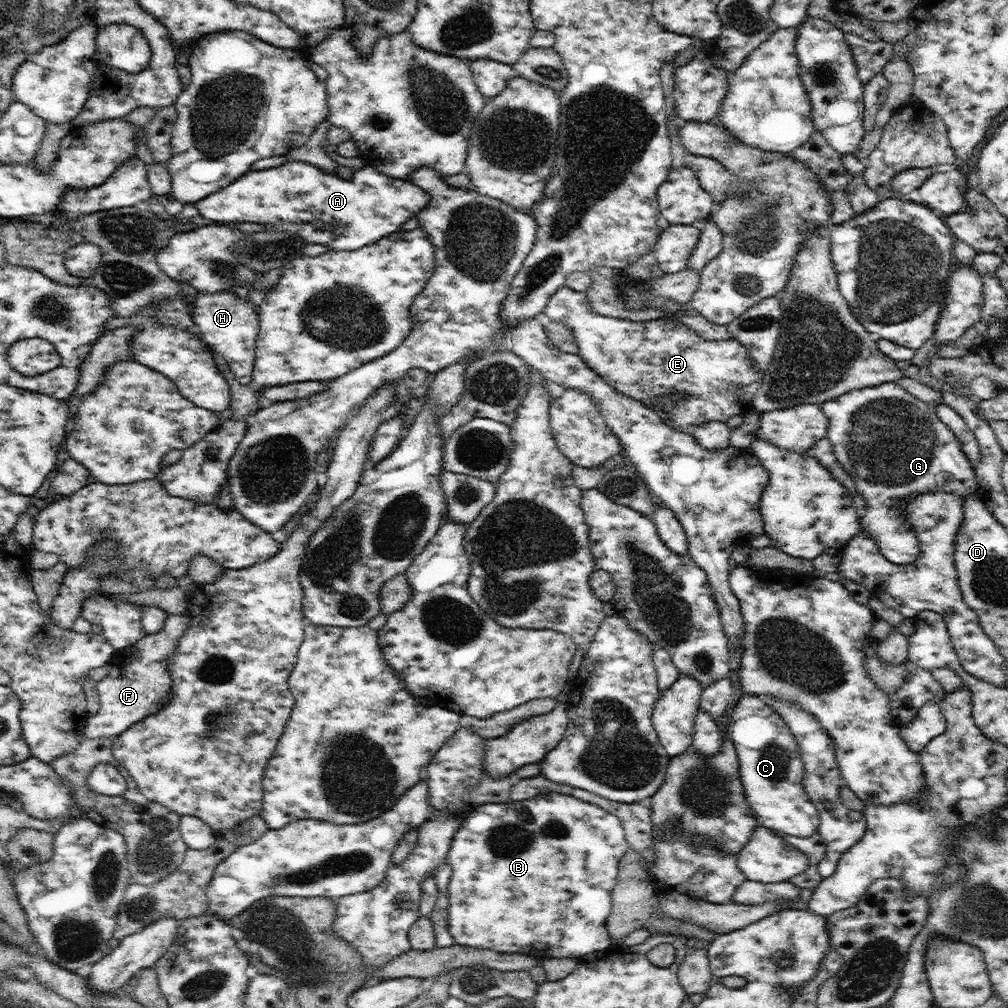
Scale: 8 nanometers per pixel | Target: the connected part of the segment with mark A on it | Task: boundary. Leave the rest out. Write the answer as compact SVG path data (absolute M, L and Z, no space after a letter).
M300 160L286 161L282 166L276 168L267 168L266 170L260 168L256 171L250 170L248 173L243 174L240 178L237 178L224 188L221 188L214 194L209 194L206 198L202 198L198 202L194 203L195 207L199 210L200 214L204 218L210 220L218 220L220 223L240 223L240 222L257 222L258 224L264 224L266 228L273 228L273 230L280 230L295 234L296 237L300 237L303 241L312 244L324 244L329 249L334 250L358 250L364 245L369 245L374 242L378 242L382 237L388 237L393 232L402 230L402 225L410 218L416 216L425 206L428 204L429 194L426 194L419 186L408 180L402 180L400 178L392 178L382 174L379 170L376 170L373 166L364 165L360 170L353 171L353 176L350 180L344 179L337 174L328 173L315 165Z

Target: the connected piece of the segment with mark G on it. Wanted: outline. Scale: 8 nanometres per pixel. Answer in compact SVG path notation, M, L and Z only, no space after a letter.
M883 382L878 386L849 390L820 406L829 420L826 437L830 439L837 461L852 477L865 500L861 510L861 530L873 538L886 560L897 565L913 563L919 557L920 548L917 534L914 534L903 514L905 500L920 493L938 491L957 494L963 500L966 495L977 494L975 469L964 454L960 441L949 426L938 418L932 407L912 396L897 382Z

